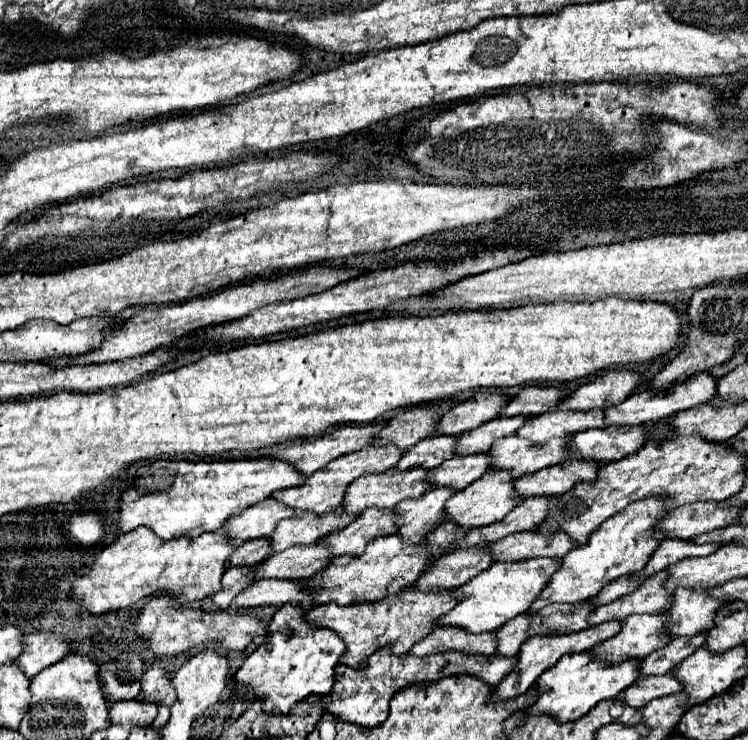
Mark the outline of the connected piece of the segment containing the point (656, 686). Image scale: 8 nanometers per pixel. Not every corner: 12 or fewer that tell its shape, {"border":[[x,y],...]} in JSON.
{"border":[[673,673],[641,677],[619,699],[635,709],[679,693]]}

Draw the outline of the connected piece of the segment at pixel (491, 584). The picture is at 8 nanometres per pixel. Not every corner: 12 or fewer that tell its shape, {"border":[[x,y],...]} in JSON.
{"border":[[559,557],[493,563],[437,623],[497,631],[529,611]]}

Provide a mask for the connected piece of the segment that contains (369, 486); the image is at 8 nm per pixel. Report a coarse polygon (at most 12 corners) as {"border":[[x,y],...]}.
{"border":[[427,469],[355,479],[343,507],[395,507],[431,489]]}

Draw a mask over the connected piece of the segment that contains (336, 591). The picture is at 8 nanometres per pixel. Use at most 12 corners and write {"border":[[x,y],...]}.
{"border":[[445,521],[419,545],[373,539],[331,559],[315,603],[377,601],[413,585],[465,535]]}

